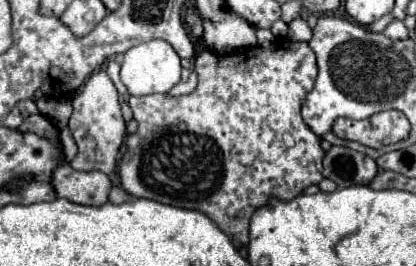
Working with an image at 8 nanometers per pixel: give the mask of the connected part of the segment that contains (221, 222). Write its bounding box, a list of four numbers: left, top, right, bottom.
[120,38,324,248]

